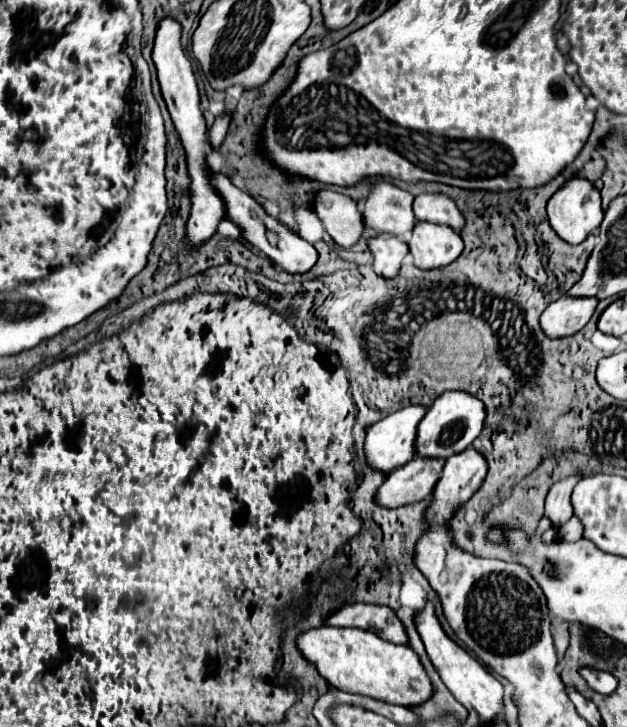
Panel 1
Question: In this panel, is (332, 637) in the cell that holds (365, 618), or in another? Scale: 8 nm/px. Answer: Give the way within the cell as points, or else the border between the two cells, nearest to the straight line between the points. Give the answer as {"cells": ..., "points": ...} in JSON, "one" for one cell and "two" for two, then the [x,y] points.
{"cells":"two","points":[[325,625],[341,628],[360,628],[361,630],[368,630],[378,634],[379,638],[383,638],[387,642],[407,645]]}

